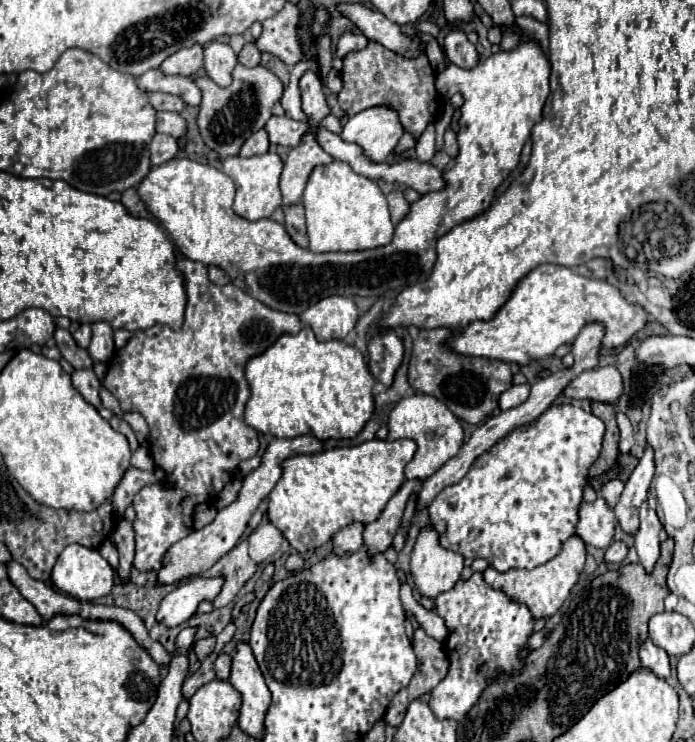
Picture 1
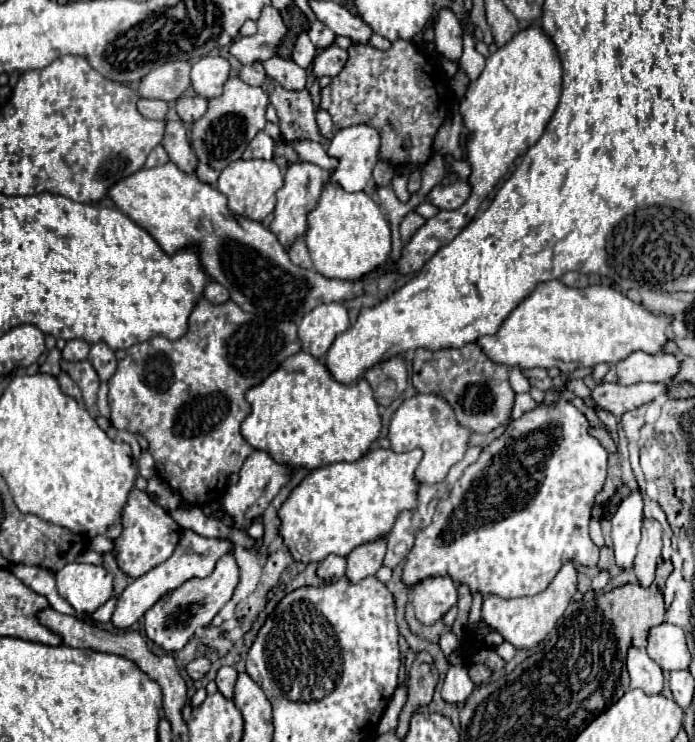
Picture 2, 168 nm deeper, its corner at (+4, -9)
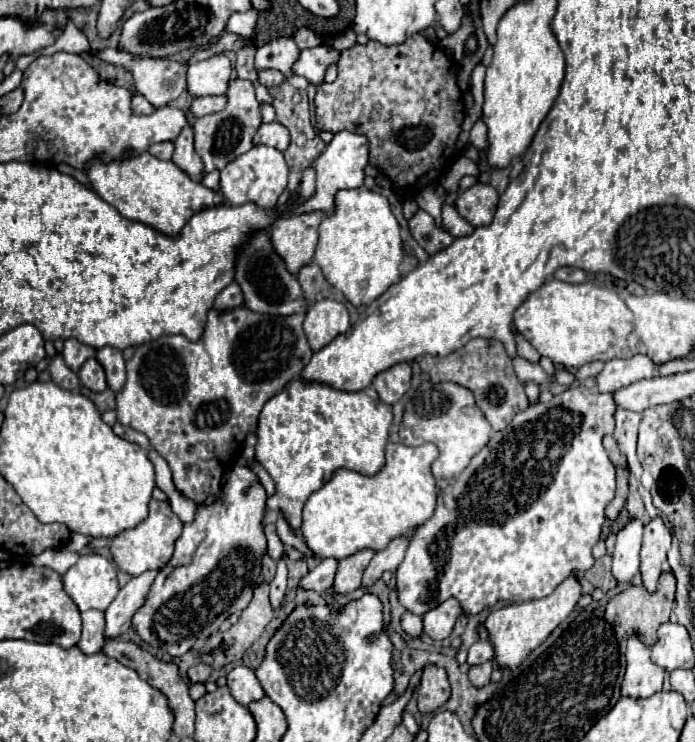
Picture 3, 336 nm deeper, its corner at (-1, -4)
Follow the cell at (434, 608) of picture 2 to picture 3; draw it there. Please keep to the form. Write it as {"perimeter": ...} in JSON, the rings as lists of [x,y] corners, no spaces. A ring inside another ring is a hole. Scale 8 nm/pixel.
{"perimeter":[[[449,598],[447,602],[443,602],[441,606],[433,608],[429,614],[423,616],[425,634],[433,640],[445,640],[447,636],[451,636],[459,614],[461,614],[459,602],[455,598]]]}

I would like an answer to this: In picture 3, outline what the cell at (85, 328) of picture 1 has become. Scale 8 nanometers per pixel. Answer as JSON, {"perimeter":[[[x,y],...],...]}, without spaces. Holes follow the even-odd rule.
{"perimeter":[[[69,338],[65,340],[65,348],[63,348],[63,358],[65,358],[65,364],[73,370],[73,372],[79,372],[79,368],[83,366],[85,360],[93,358],[95,356],[95,350],[91,346],[85,346],[81,342],[77,342],[75,338]]]}

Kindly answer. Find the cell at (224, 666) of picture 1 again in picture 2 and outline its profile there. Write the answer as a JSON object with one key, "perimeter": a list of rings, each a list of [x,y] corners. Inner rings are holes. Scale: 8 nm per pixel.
{"perimeter":[[[220,667],[220,669],[218,669],[216,685],[218,685],[218,691],[220,691],[226,699],[232,699],[232,691],[234,691],[236,675],[238,675],[238,671],[236,671],[234,667]]]}

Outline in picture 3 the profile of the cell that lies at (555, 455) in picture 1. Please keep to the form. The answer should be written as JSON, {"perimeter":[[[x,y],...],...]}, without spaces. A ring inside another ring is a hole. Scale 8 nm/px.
{"perimeter":[[[575,386],[575,388],[569,388],[563,394],[555,396],[547,404],[529,406],[527,410],[519,412],[507,424],[505,430],[495,432],[491,436],[491,442],[471,460],[471,464],[465,468],[465,472],[461,472],[461,476],[451,486],[447,486],[443,490],[443,494],[437,500],[435,514],[423,526],[419,526],[415,530],[415,534],[413,534],[409,546],[407,546],[405,558],[403,558],[403,562],[399,564],[399,568],[395,572],[395,578],[397,578],[397,600],[409,612],[413,612],[417,616],[423,616],[425,612],[437,608],[449,596],[453,596],[455,600],[459,600],[459,604],[461,604],[461,608],[463,608],[463,612],[467,616],[475,616],[475,614],[479,614],[479,612],[483,612],[487,608],[493,608],[497,602],[515,602],[515,604],[519,604],[519,602],[529,602],[529,600],[545,598],[567,576],[579,574],[579,572],[587,572],[593,566],[593,562],[595,562],[593,556],[591,556],[591,550],[599,542],[603,522],[607,520],[605,508],[615,498],[615,466],[609,460],[609,456],[605,454],[605,448],[601,444],[603,436],[605,434],[613,434],[613,430],[615,430],[615,418],[613,418],[615,410],[617,410],[617,404],[615,404],[611,392],[601,394],[601,392],[593,392],[593,390],[585,388],[585,386]]]}

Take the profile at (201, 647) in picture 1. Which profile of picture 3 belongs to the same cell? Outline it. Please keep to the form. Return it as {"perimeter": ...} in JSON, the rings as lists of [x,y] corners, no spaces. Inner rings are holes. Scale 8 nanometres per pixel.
{"perimeter":[[[197,664],[197,666],[189,668],[187,676],[189,676],[189,680],[191,680],[191,682],[207,682],[211,672],[213,672],[213,668],[211,668],[211,666],[207,666],[207,664]]]}

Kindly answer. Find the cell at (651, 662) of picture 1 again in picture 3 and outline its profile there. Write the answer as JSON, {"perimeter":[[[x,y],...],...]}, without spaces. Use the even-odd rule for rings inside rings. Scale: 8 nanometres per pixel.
{"perimeter":[[[637,636],[627,640],[627,670],[621,684],[621,694],[631,698],[649,698],[663,686],[665,672],[651,662],[651,648]]]}

